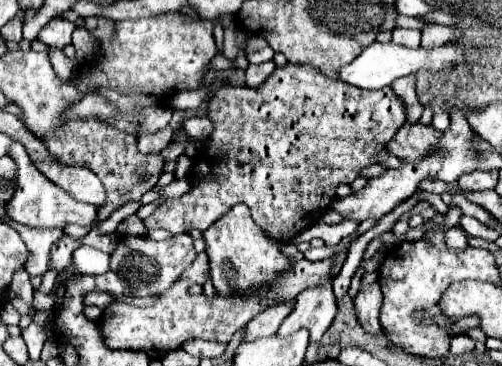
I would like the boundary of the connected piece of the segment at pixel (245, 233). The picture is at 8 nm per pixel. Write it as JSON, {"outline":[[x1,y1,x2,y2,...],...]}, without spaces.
{"outline":[[247,206,231,208,211,228,203,232,207,254,211,258,211,278,219,296,243,296,253,290,265,288,289,270,289,258,281,254,279,244,269,240,265,232,253,222]]}

